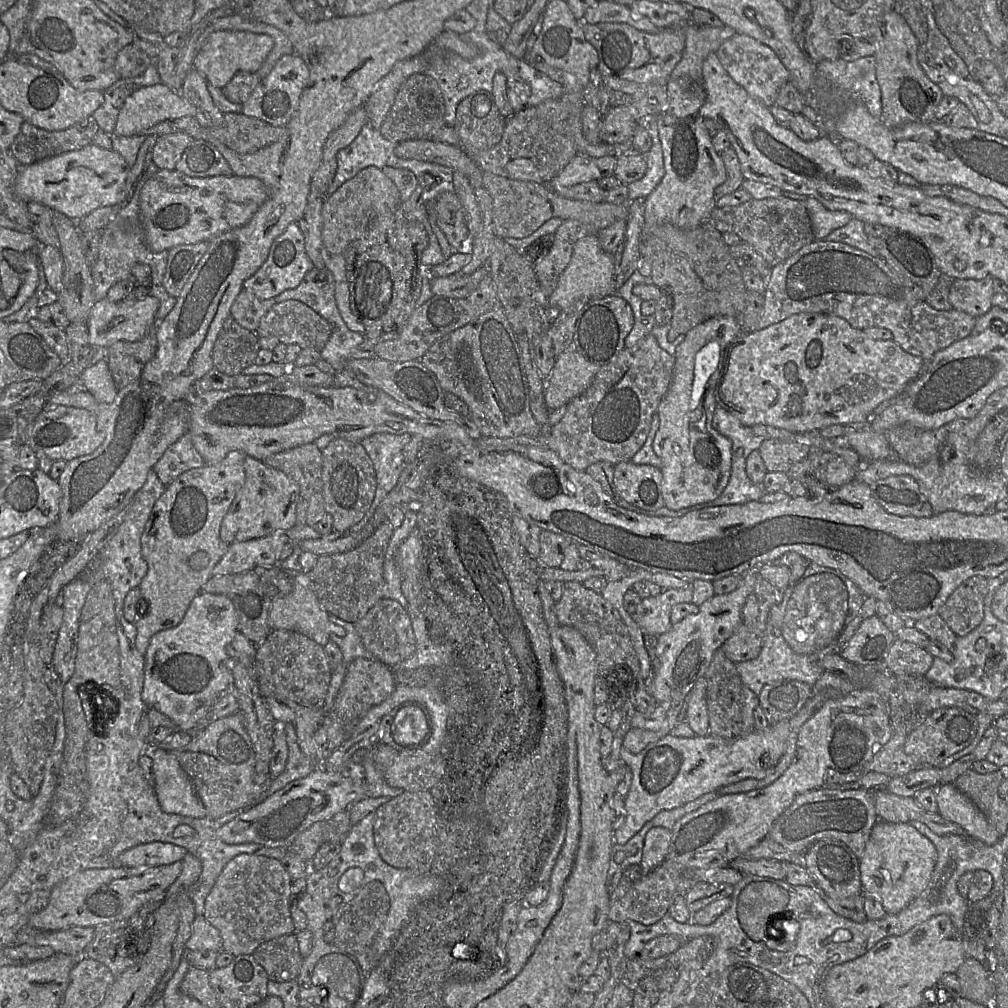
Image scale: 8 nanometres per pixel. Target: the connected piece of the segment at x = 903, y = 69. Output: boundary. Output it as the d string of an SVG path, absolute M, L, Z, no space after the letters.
M894 10L886 13L874 35L876 40L876 77L881 88L882 121L890 128L908 123L929 123L935 120L935 110L944 97L918 61L920 44L906 20Z

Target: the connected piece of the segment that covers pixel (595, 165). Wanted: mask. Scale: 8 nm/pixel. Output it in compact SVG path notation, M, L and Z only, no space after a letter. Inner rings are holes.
M576 155L547 185L569 187L576 184L589 182L614 174L617 164L617 156L607 155L592 157L588 155Z

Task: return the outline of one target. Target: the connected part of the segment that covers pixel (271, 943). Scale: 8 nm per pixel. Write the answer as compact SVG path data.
M287 934L262 943L253 953L255 960L264 968L269 980L285 982L297 980L304 958L300 949L296 934Z

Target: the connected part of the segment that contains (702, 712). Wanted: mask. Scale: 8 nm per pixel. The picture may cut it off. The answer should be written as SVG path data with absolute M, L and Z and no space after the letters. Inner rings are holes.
M700 677L686 696L686 721L697 736L709 735L709 716L707 708L707 680Z

